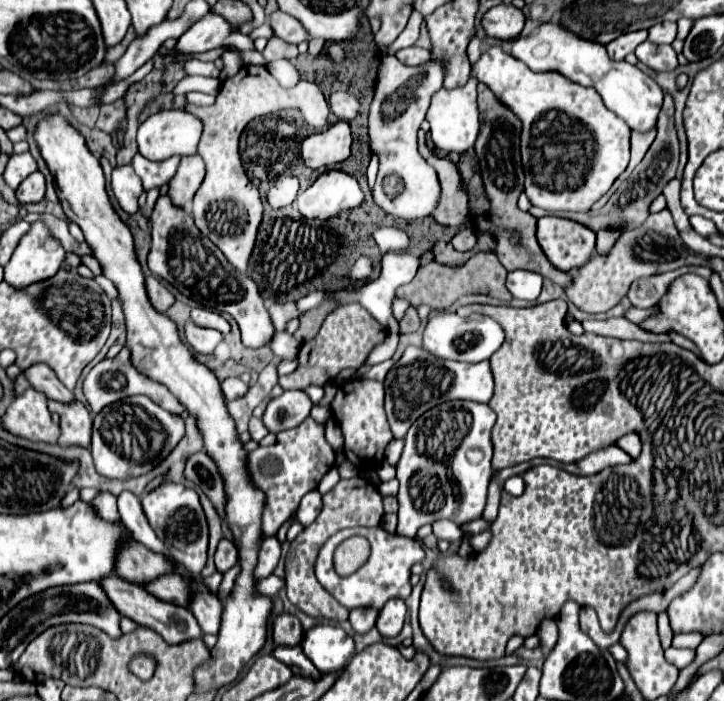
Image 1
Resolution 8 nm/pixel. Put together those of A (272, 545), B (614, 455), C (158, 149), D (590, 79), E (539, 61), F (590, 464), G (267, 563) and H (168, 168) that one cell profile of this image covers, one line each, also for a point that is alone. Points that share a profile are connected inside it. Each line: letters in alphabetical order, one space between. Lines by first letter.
A G
B F
C
D E
H

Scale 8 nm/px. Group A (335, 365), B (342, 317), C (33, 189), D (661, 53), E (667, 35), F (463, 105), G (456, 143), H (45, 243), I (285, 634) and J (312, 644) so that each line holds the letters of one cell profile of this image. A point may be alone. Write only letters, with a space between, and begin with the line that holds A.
A B
C
D
E
F G
H
I
J

